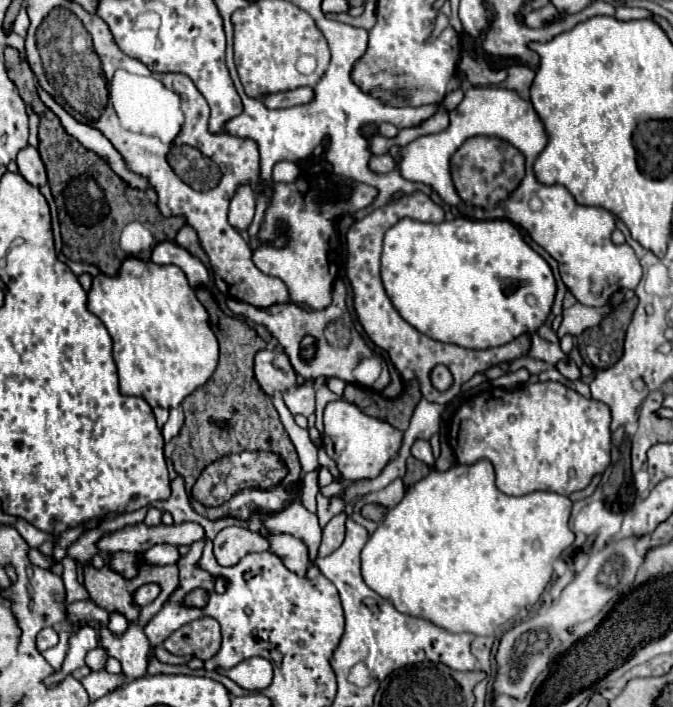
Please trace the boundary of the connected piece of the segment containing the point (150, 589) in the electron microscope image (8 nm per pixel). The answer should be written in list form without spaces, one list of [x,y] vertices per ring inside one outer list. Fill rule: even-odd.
[[[145,584],[145,586],[141,586],[139,590],[135,590],[135,594],[133,594],[133,604],[135,604],[137,608],[143,608],[145,604],[151,604],[151,602],[157,598],[157,594],[159,594],[159,586],[157,586],[157,584]]]

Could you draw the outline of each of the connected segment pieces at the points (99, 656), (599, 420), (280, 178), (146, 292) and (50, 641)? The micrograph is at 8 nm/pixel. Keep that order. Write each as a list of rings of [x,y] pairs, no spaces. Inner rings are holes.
[[[101,646],[93,648],[93,650],[87,654],[87,658],[85,658],[85,662],[87,662],[87,666],[89,666],[91,670],[101,670],[101,668],[105,668],[105,660],[107,660],[107,652],[105,652]]]
[[[527,382],[525,388],[505,390],[493,388],[465,402],[457,416],[453,418],[455,446],[453,452],[459,464],[475,464],[477,460],[489,460],[495,466],[497,488],[509,496],[523,496],[529,492],[545,490],[569,496],[577,490],[583,490],[595,474],[611,462],[611,410],[607,404],[585,398],[575,390],[559,382]]]
[[[280,161],[278,162],[272,172],[272,179],[274,182],[293,182],[299,175],[300,169],[294,162]]]
[[[127,258],[117,276],[93,278],[89,310],[101,318],[113,338],[123,394],[141,396],[151,406],[175,408],[215,372],[219,346],[209,328],[209,314],[175,266],[159,268],[153,262]]]
[[[43,628],[37,636],[37,648],[43,652],[51,646],[55,646],[59,642],[59,636],[57,636],[57,630],[55,628]]]

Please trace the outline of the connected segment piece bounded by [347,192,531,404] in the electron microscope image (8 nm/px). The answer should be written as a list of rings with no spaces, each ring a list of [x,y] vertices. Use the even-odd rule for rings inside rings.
[[[413,192],[413,194],[393,194],[391,202],[383,208],[377,208],[375,212],[371,212],[369,216],[365,216],[363,220],[355,222],[349,232],[351,232],[351,240],[349,240],[349,258],[347,258],[347,278],[351,282],[353,288],[353,302],[355,302],[355,312],[357,318],[361,322],[361,326],[365,328],[367,336],[375,342],[375,346],[379,346],[381,350],[385,350],[391,358],[391,362],[395,364],[395,368],[399,370],[399,374],[403,376],[403,380],[417,380],[423,392],[423,398],[427,398],[429,402],[437,402],[437,404],[447,404],[451,402],[459,390],[461,384],[465,384],[469,378],[473,378],[473,374],[477,372],[485,372],[491,366],[497,366],[501,362],[513,362],[517,358],[521,358],[523,354],[529,352],[531,346],[531,336],[523,334],[519,338],[515,338],[509,344],[497,346],[497,348],[487,348],[487,350],[469,350],[469,348],[461,348],[457,344],[445,344],[445,342],[437,342],[431,340],[429,336],[419,334],[411,324],[407,324],[399,312],[395,310],[395,306],[391,304],[383,282],[381,282],[381,274],[379,274],[379,260],[381,260],[381,242],[383,242],[383,234],[397,224],[401,218],[413,218],[413,220],[421,220],[421,222],[441,222],[443,220],[443,208],[437,206],[427,194],[423,192]],[[443,364],[451,370],[453,378],[455,378],[455,390],[445,390],[439,392],[433,384],[431,384],[431,370]]]

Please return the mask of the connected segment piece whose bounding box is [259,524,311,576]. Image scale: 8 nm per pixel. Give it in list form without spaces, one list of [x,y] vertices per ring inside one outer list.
[[[263,524],[259,528],[259,534],[263,534],[269,540],[269,544],[271,544],[269,550],[273,554],[277,554],[289,570],[299,572],[303,576],[303,572],[307,570],[307,566],[311,562],[307,556],[307,546],[299,538],[295,538],[291,534],[283,534],[283,532],[271,532]]]

